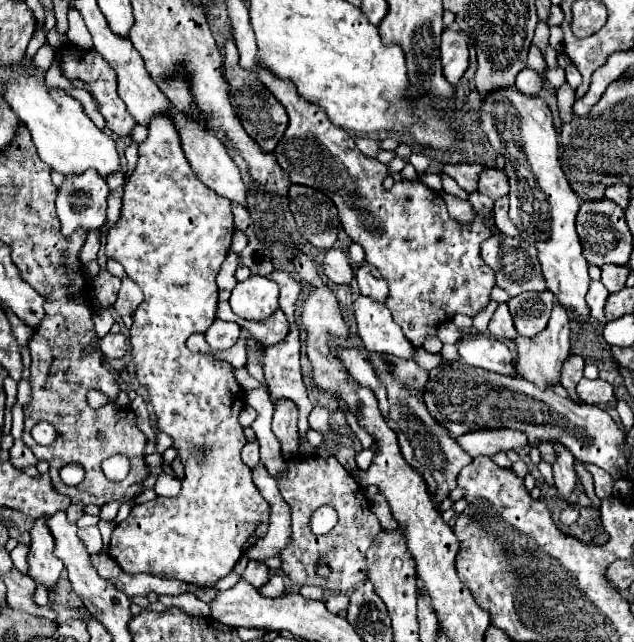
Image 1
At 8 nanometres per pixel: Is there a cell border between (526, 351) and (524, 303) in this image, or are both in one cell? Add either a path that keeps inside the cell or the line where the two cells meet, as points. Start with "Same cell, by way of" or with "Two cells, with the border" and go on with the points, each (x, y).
Two cells, with the border (518, 335), (534, 338), (539, 332), (546, 329), (554, 301), (556, 301)

